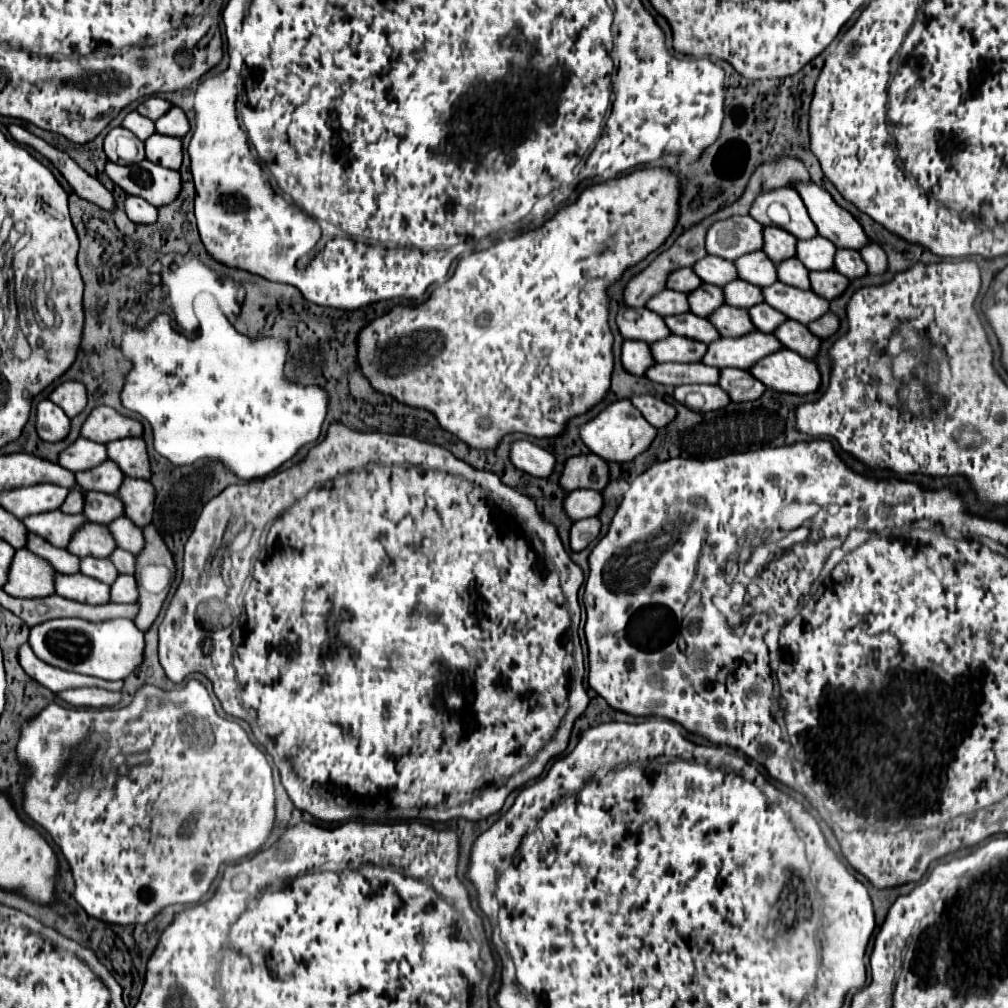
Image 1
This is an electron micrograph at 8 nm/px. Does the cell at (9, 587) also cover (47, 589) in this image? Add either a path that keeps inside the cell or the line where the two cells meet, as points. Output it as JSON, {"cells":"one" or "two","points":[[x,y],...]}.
{"cells":"one","points":[[28,581]]}

